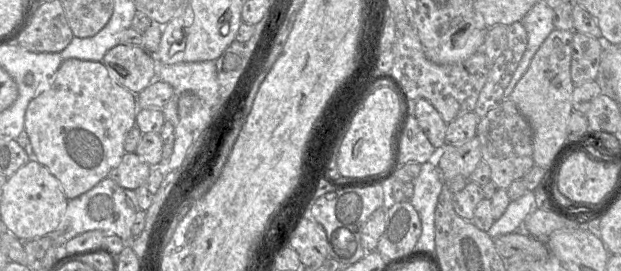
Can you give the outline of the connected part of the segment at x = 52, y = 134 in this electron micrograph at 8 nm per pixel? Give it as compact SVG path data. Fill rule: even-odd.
M67 59L58 69L49 90L34 98L25 113L26 131L36 161L59 180L68 200L89 191L107 178L122 161L127 133L136 125L137 95L117 83L102 61Z

